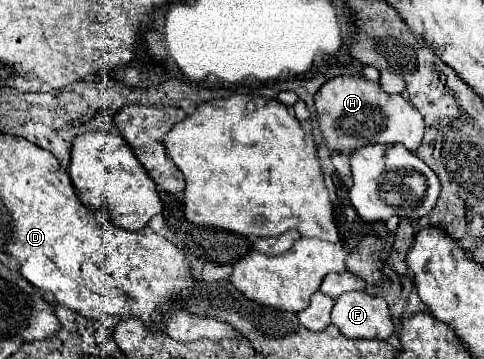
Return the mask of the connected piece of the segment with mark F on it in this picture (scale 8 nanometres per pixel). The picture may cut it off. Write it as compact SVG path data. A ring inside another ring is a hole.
M346 292L336 298L332 324L338 326L348 338L388 340L394 334L386 300L366 292Z

